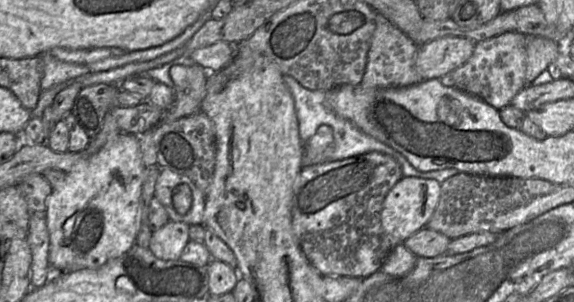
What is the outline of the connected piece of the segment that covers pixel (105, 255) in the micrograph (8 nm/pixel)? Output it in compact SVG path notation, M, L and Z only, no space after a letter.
M121 133L66 173L62 184L47 198L45 209L52 271L68 273L97 269L121 257L135 244L145 169L139 136Z

